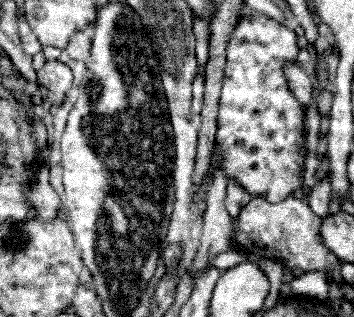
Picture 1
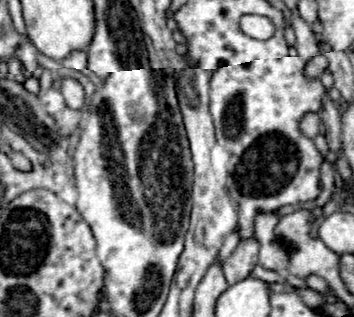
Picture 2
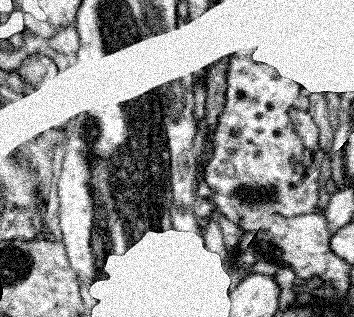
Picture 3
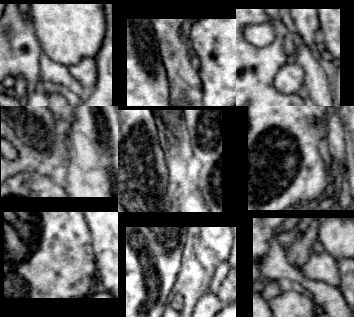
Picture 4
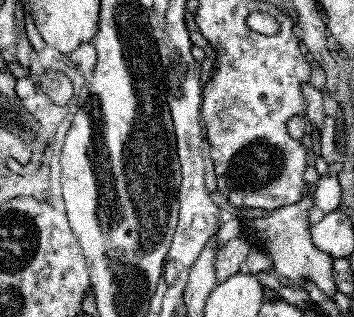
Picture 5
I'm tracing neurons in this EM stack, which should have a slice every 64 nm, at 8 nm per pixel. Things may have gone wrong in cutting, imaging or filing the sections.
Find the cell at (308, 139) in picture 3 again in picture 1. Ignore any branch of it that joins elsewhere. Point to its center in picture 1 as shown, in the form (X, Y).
(299, 82)

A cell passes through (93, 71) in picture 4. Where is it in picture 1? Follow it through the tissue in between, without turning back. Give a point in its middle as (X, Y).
(80, 45)

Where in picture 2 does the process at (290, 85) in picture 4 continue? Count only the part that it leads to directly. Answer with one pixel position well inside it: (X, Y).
(316, 66)

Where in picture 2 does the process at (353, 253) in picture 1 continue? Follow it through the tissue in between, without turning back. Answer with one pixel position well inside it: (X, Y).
(340, 231)

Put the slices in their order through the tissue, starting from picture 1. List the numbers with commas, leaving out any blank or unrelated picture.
1, 3, 5, 2, 4

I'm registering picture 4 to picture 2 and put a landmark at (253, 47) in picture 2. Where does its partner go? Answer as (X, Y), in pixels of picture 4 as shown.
(249, 53)

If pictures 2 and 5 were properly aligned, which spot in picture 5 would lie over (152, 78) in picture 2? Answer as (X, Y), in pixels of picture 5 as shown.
(141, 80)

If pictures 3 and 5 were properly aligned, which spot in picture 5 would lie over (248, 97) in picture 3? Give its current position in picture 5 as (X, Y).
(249, 61)

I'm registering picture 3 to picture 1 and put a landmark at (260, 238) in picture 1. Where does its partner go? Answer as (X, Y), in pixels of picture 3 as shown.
(275, 245)

